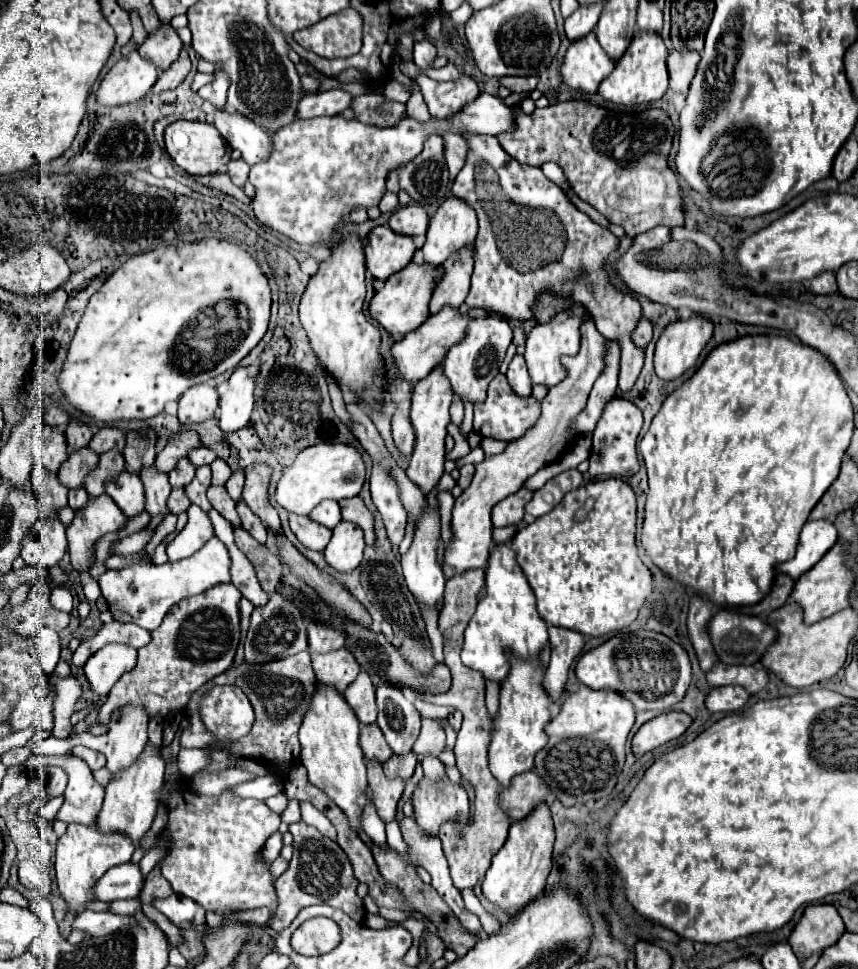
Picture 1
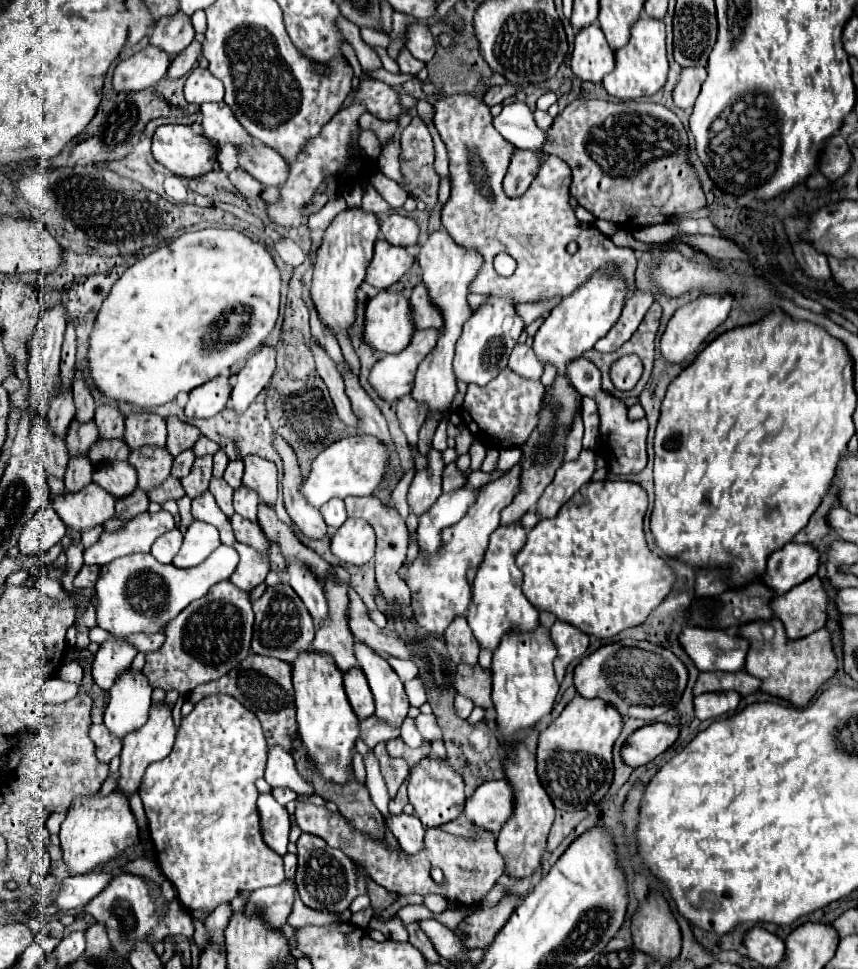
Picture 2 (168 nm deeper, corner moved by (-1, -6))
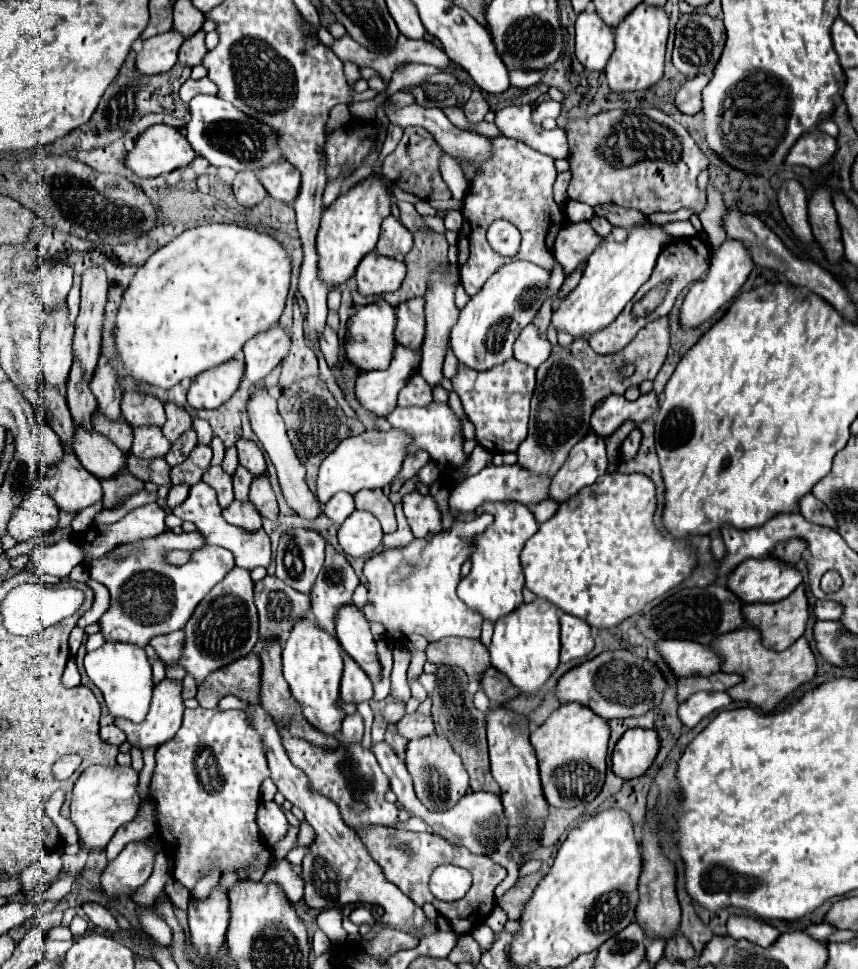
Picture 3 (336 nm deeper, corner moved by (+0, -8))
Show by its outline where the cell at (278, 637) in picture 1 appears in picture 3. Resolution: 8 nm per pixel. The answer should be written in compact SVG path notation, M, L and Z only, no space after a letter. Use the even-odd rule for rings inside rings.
M265 576L255 584L255 606L259 610L259 638L279 640L281 644L291 634L297 620L309 618L309 596L289 588L277 576Z

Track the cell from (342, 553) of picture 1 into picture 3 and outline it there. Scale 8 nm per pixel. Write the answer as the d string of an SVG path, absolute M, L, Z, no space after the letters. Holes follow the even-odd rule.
M355 510L341 526L339 526L339 546L345 554L359 558L373 554L383 540L381 524L373 514Z

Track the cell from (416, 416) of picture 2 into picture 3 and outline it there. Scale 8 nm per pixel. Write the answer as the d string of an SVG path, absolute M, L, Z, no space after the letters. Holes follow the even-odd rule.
M415 372L409 378L409 382L405 384L405 388L399 392L397 406L401 406L401 408L407 408L407 406L427 406L429 402L433 402L429 384L425 384L425 380L421 380L419 372Z

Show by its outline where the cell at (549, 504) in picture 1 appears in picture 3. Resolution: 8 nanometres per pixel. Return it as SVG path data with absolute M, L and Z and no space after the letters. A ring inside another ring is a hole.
M595 432L587 434L571 452L557 476L553 476L549 486L549 498L555 502L565 502L581 488L591 486L599 476L607 472L605 442Z

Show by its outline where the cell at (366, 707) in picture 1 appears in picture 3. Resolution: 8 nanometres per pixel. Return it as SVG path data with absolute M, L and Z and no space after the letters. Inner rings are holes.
M343 656L345 660L345 670L343 670L343 678L341 678L341 700L347 704L359 704L365 700L373 698L373 684L369 680L369 676L365 676L365 672L361 672L361 668L357 668L355 660L351 660L351 656Z

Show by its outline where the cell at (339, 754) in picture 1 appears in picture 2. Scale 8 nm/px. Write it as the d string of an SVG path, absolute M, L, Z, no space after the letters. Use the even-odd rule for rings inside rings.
M308 650L308 654L302 654L302 658L296 658L292 662L292 684L298 734L306 748L308 760L320 770L326 780L346 784L348 766L352 764L354 754L354 742L360 734L360 720L346 698L342 686L342 672L324 654L314 654L314 650Z

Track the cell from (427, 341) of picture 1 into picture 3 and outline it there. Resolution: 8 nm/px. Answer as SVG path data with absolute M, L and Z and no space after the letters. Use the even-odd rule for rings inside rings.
M397 346L397 352L387 370L361 372L355 384L355 394L363 408L377 416L387 416L397 406L397 394L407 384L421 362L417 350Z

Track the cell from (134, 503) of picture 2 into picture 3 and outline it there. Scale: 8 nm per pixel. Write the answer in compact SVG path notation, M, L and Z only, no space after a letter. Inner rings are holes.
M125 472L125 476L115 476L113 480L101 480L103 484L103 508L117 508L135 492L143 490L143 482L133 474Z

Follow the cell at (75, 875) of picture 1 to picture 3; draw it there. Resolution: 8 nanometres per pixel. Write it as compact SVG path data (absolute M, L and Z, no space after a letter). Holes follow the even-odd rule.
M89 766L79 780L75 782L73 796L71 796L71 816L69 820L77 828L79 844L87 850L105 850L113 834L119 826L125 826L135 820L139 812L139 796L137 796L137 772L133 768L101 768Z

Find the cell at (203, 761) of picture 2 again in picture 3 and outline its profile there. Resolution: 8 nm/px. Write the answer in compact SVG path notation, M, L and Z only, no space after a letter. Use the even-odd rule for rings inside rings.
M201 706L195 710L185 710L183 726L179 728L177 736L165 744L165 748L157 748L149 796L155 806L159 834L163 840L167 840L173 854L173 878L189 892L195 888L195 882L207 876L213 864L217 864L219 872L223 874L225 870L237 872L245 864L265 864L265 868L269 868L275 862L273 854L263 846L255 822L259 788L267 774L269 766L265 744L243 710L205 710Z

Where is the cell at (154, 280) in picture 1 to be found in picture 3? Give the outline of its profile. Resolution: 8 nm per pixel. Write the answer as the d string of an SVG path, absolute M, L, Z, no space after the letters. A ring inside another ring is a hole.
M207 224L185 230L159 248L133 276L117 310L113 340L123 370L137 384L169 390L183 380L229 362L253 336L279 322L289 292L291 264L283 246L253 228L237 224Z

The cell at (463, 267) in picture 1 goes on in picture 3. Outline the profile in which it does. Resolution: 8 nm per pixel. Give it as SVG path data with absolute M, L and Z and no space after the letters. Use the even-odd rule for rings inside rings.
M411 298L397 306L397 342L413 350L419 350L425 338L423 306L423 298Z

